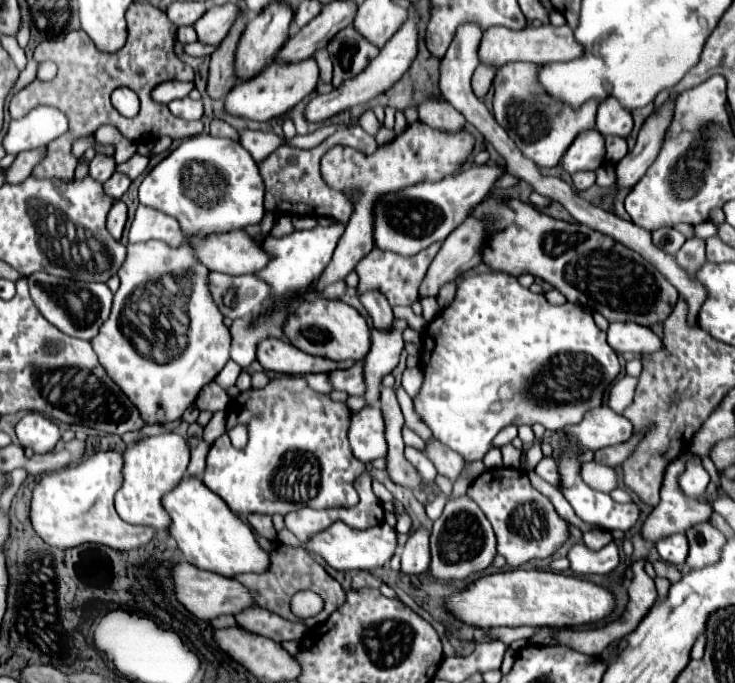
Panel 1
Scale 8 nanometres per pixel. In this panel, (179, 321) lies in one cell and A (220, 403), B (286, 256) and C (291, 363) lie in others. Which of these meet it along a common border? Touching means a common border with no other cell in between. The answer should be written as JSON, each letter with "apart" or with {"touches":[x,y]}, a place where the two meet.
{"A":{"touches":[203,388]},"B":{"touches":[229,344]},"C":"apart"}

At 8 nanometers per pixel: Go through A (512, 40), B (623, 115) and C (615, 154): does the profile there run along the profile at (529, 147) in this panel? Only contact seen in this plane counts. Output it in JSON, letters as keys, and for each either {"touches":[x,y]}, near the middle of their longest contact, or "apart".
{"A":{"touches":[517,61]},"B":{"touches":[595,115]},"C":"apart"}

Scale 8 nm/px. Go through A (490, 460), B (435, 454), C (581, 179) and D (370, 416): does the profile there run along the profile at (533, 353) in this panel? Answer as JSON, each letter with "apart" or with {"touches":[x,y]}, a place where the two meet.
{"A":{"touches":[485,454]},"B":{"touches":[450,448]},"C":"apart","D":"apart"}

